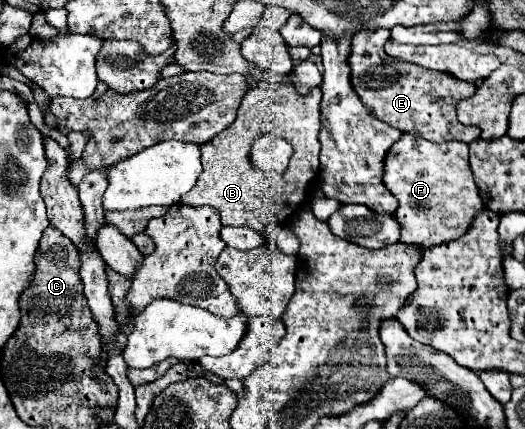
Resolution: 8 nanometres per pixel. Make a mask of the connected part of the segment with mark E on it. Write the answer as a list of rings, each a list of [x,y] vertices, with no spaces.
[[[378,29],[376,33],[356,33],[352,39],[352,55],[348,61],[352,67],[352,85],[362,103],[394,129],[402,133],[418,133],[426,141],[440,143],[458,139],[472,143],[480,137],[480,127],[464,125],[456,117],[456,105],[462,99],[472,97],[472,93],[476,93],[476,85],[450,77],[450,73],[438,73],[424,69],[422,65],[388,57],[388,53],[384,53],[384,41],[388,39],[388,29]]]

